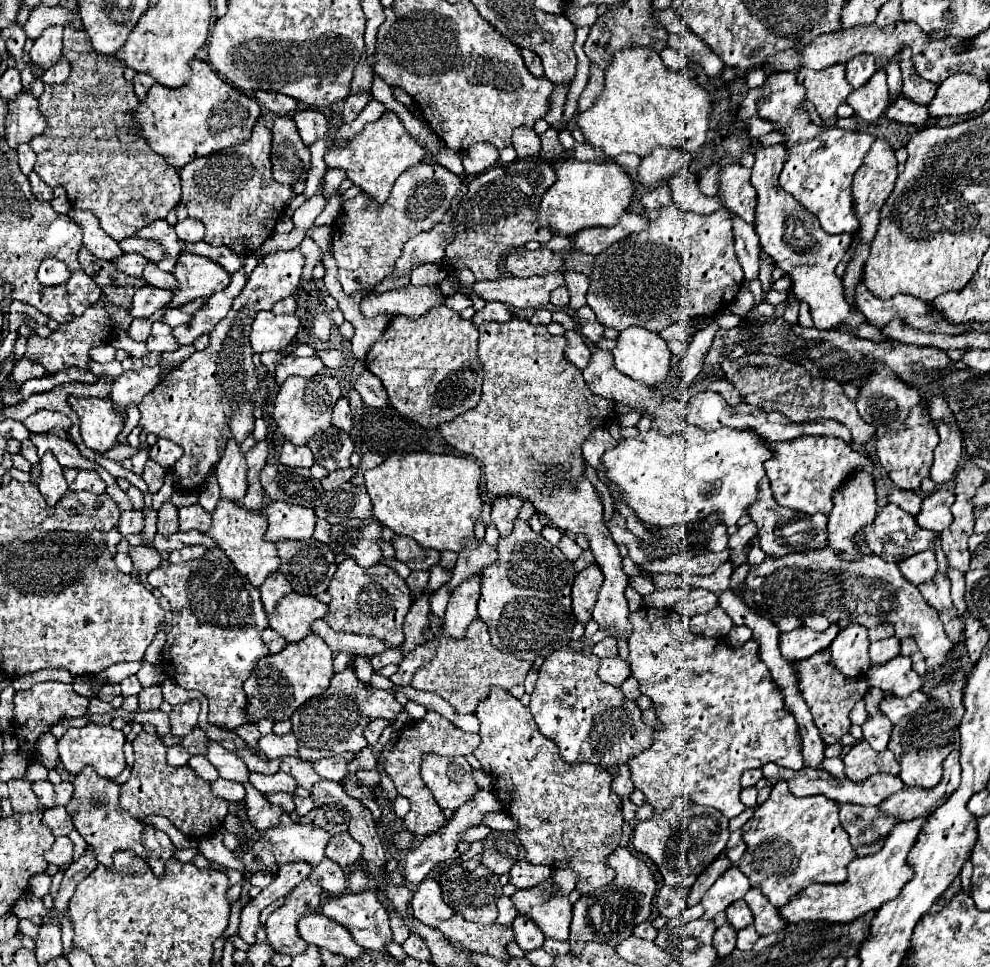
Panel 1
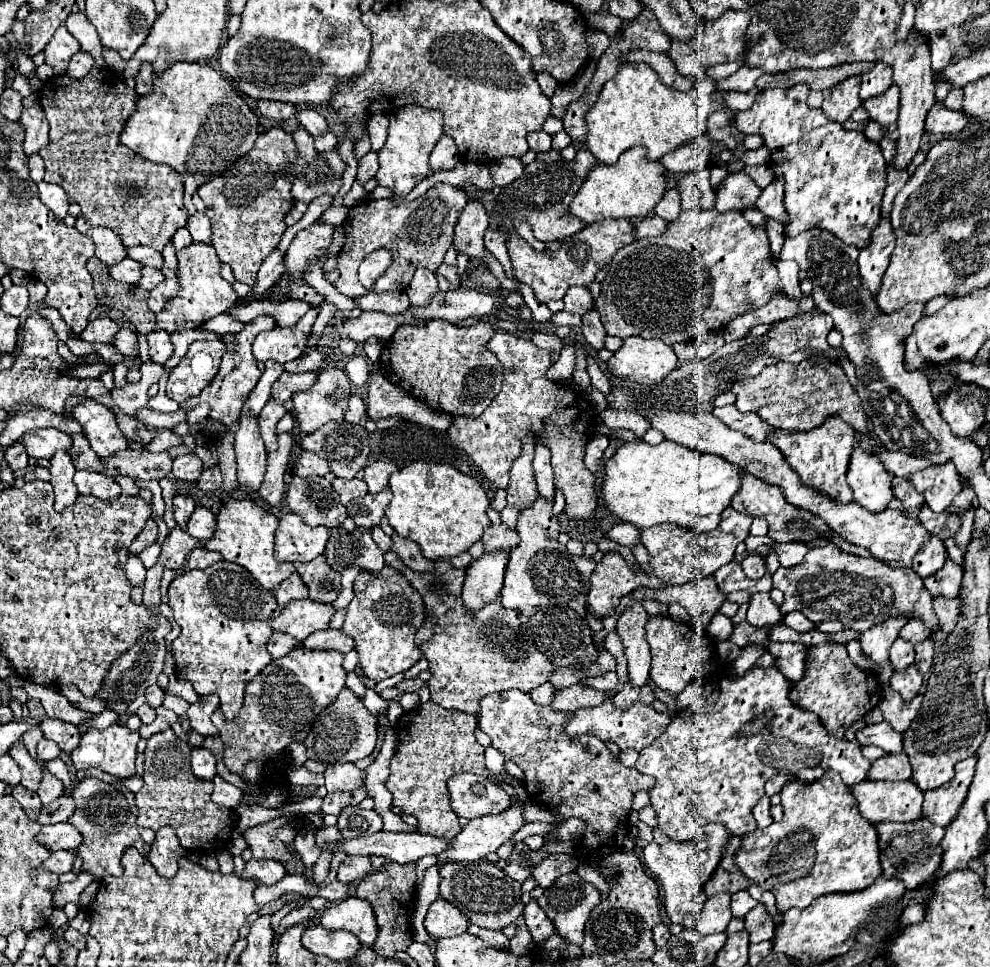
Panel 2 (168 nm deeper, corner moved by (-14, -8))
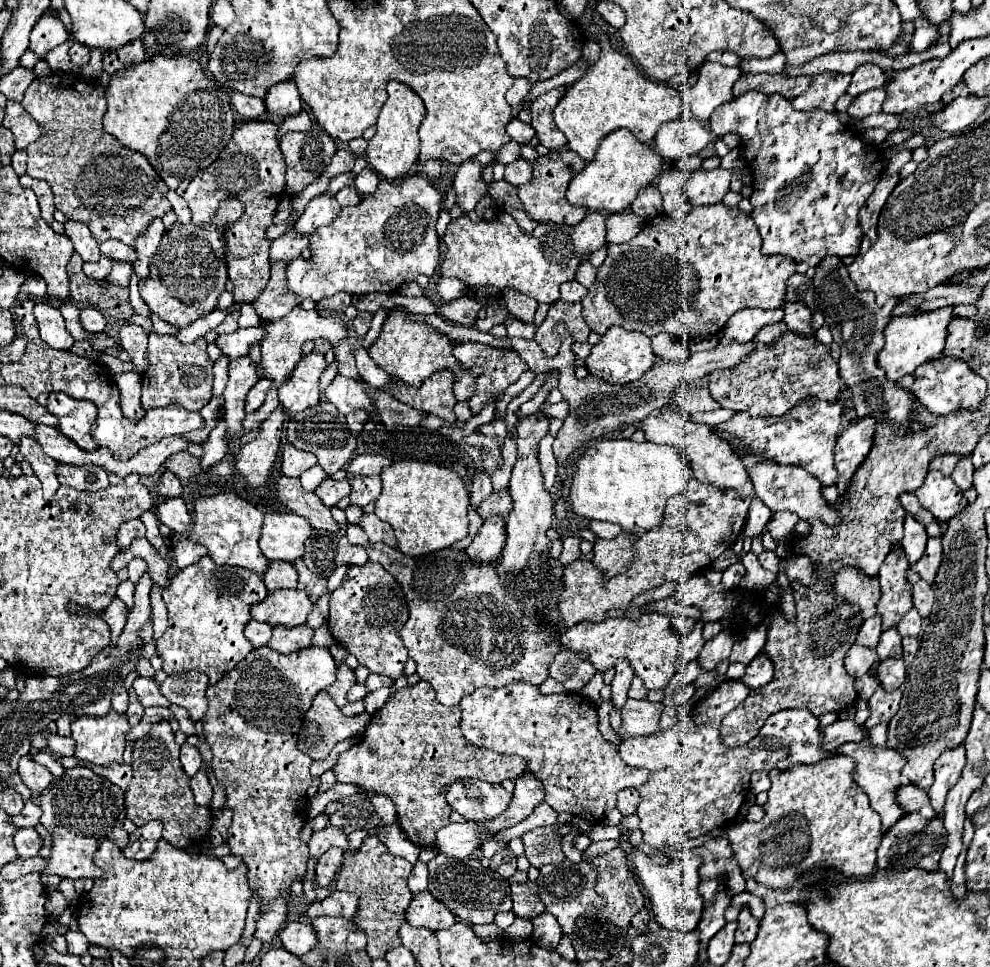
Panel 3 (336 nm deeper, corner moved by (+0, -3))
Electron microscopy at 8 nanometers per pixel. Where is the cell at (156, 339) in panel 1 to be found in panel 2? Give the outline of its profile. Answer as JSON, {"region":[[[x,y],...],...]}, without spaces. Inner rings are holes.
{"region":[[[153,331],[147,335],[149,353],[155,363],[165,363],[173,355],[173,343],[167,331]]]}

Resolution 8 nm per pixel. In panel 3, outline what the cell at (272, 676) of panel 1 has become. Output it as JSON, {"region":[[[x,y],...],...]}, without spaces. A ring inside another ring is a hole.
{"region":[[[255,648],[249,652],[233,672],[207,688],[209,712],[203,718],[205,740],[213,750],[213,772],[217,782],[225,788],[225,808],[233,810],[233,820],[227,828],[227,844],[233,856],[243,858],[249,868],[249,888],[257,892],[261,904],[261,916],[257,918],[255,938],[261,944],[271,944],[275,934],[287,920],[287,890],[297,876],[305,874],[309,860],[309,846],[299,838],[301,828],[307,822],[307,788],[311,786],[311,758],[297,748],[297,732],[303,724],[305,712],[319,690],[325,690],[335,682],[335,660],[327,648],[303,648],[301,652],[279,654],[271,648]]]}

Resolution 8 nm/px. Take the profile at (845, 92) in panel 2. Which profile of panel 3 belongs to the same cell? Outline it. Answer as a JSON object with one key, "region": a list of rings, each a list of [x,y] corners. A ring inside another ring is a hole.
{"region":[[[821,72],[811,78],[809,88],[791,100],[793,108],[797,110],[815,110],[823,108],[827,112],[835,112],[835,102],[841,94],[847,92],[851,82],[851,74],[837,74],[837,72]]]}

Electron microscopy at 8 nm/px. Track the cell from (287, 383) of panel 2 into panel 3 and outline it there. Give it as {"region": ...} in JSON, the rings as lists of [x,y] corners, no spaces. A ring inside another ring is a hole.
{"region":[[[261,378],[251,390],[249,390],[249,394],[247,394],[247,400],[245,400],[245,412],[255,412],[261,404],[263,404],[263,400],[265,400],[265,394],[269,392],[269,388],[271,388],[273,384],[267,380],[267,378]]]}

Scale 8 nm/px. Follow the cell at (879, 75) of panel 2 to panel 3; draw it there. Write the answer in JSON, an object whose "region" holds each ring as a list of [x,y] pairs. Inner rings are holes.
{"region":[[[863,64],[853,72],[853,80],[851,80],[849,88],[847,88],[847,94],[859,96],[859,94],[863,94],[867,90],[881,88],[885,82],[887,82],[887,76],[879,66]]]}

